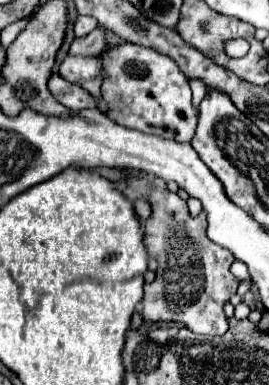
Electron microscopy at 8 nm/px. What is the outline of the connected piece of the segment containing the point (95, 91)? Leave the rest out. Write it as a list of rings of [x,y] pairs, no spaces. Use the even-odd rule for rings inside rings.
[[[67,56],[59,68],[61,76],[73,84],[79,84],[97,100],[101,100],[101,58],[73,58]]]

